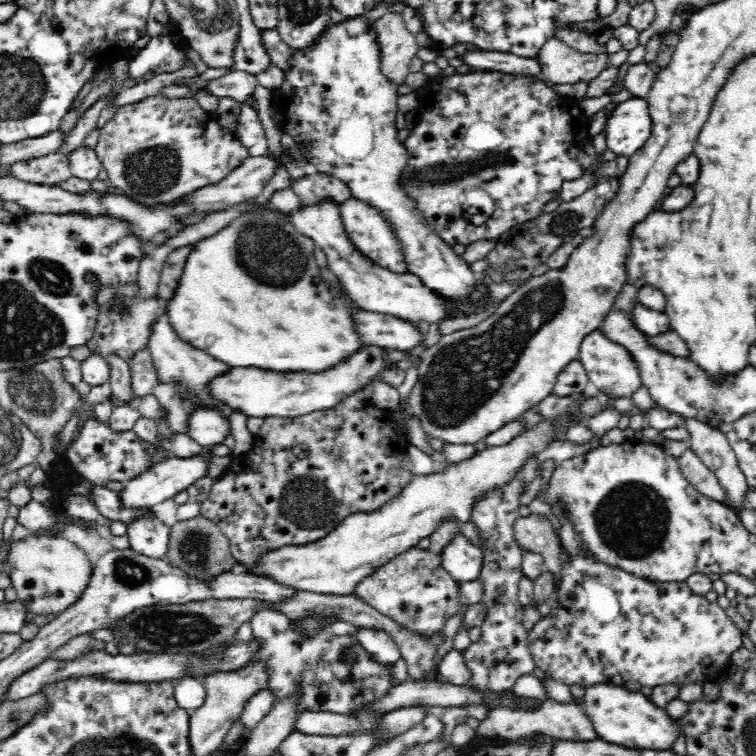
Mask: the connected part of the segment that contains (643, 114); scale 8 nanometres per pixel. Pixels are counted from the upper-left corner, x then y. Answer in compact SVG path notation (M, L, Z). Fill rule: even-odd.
M633 96L618 103L604 128L608 149L618 156L630 157L648 142L652 128L652 117L645 98Z

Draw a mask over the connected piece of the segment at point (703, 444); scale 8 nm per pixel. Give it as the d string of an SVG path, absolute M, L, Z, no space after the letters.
M688 419L685 428L691 434L690 450L717 476L728 495L727 503L731 502L730 506L738 514L735 508L743 506L742 498L750 486L738 467L736 455L726 435L720 429L712 429L695 419Z

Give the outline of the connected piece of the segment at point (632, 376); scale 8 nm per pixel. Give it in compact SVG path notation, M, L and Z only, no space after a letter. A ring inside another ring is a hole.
M598 329L590 332L582 341L578 361L582 363L589 381L596 389L612 399L632 399L633 394L643 386L636 363L628 351L623 346L608 340Z

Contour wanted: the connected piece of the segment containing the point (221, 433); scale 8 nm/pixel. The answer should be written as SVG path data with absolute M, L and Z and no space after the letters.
M199 409L189 416L190 438L207 448L223 443L231 433L231 425L220 411Z

